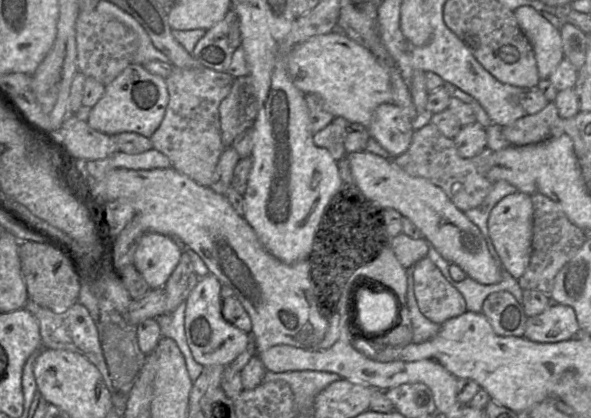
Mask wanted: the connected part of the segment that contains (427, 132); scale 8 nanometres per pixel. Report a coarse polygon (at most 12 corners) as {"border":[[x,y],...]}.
{"border":[[429,121],[393,161],[465,212],[493,184],[493,150],[463,158]]}

